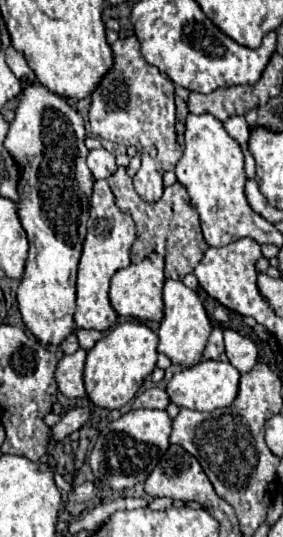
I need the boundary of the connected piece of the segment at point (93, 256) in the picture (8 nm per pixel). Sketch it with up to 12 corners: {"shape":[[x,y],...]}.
{"shape":[[96,180],[78,264],[76,328],[118,322],[110,278],[136,238],[108,182]]}

